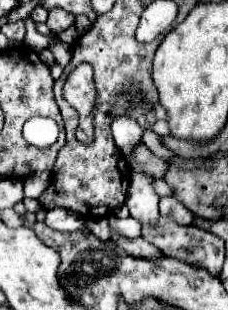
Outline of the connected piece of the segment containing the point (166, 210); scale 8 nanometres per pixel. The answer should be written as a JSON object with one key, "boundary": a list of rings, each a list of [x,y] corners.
{"boundary":[[[173,196],[171,198],[163,198],[159,208],[161,208],[161,214],[171,216],[175,222],[179,222],[183,226],[193,226],[195,224],[195,216],[191,214],[191,210],[183,202],[175,200]]]}

